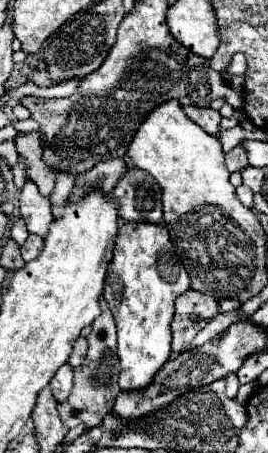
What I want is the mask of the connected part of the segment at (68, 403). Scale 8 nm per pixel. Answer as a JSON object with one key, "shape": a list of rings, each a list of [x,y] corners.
{"shape":[[[105,298],[99,300],[101,304],[101,316],[95,318],[93,322],[93,332],[87,336],[89,342],[89,352],[85,356],[85,364],[75,368],[75,380],[73,380],[73,390],[65,402],[57,402],[57,412],[67,426],[67,430],[83,426],[85,432],[91,428],[97,428],[103,418],[111,412],[113,402],[117,394],[121,392],[117,386],[117,376],[119,376],[119,356],[117,356],[117,336],[115,336],[115,322],[113,314],[105,302]]]}

